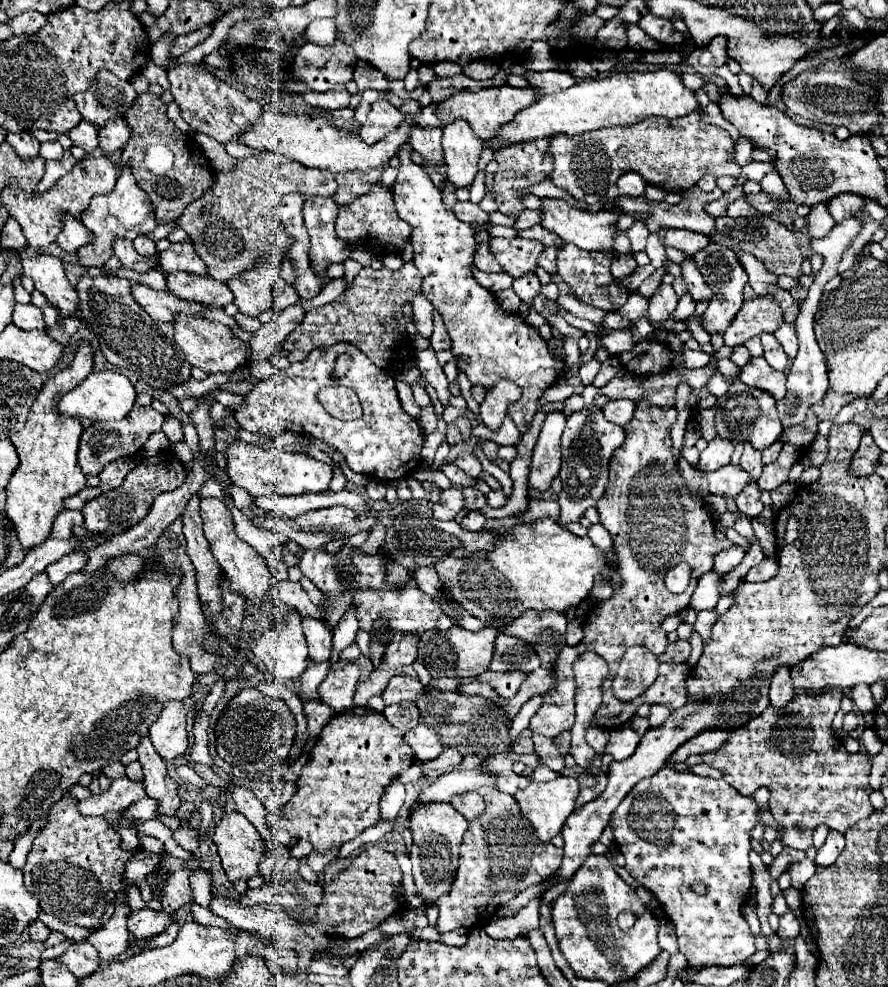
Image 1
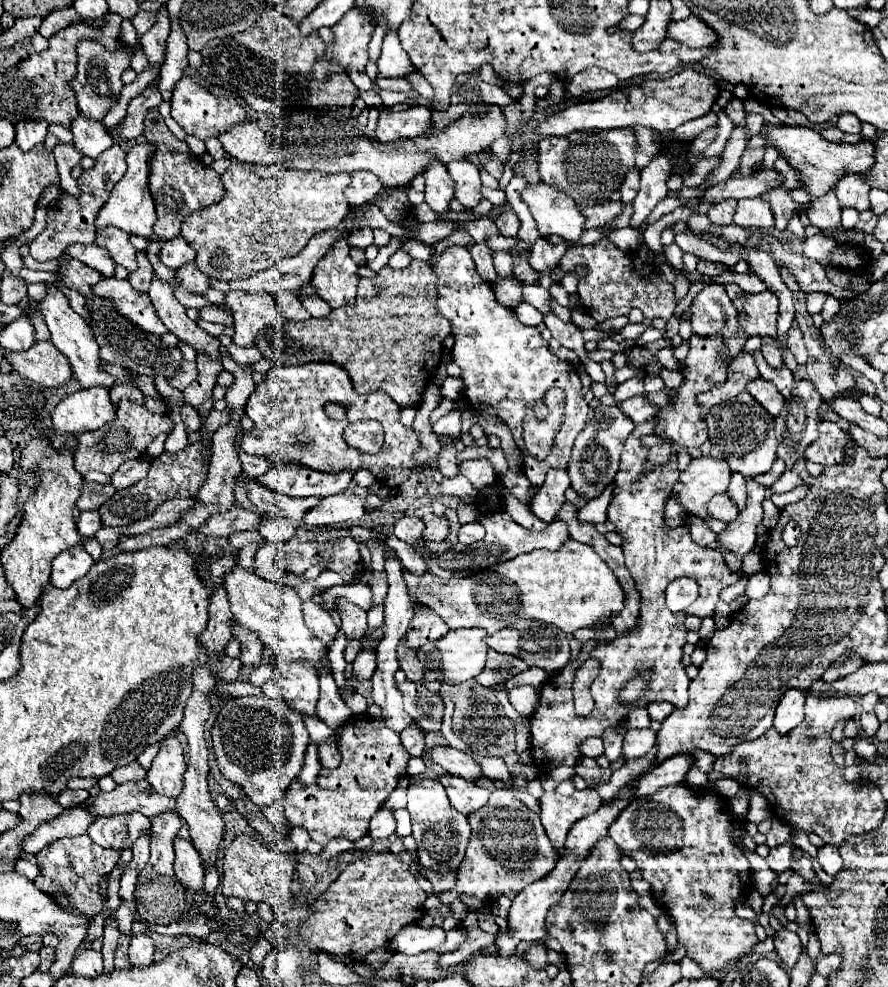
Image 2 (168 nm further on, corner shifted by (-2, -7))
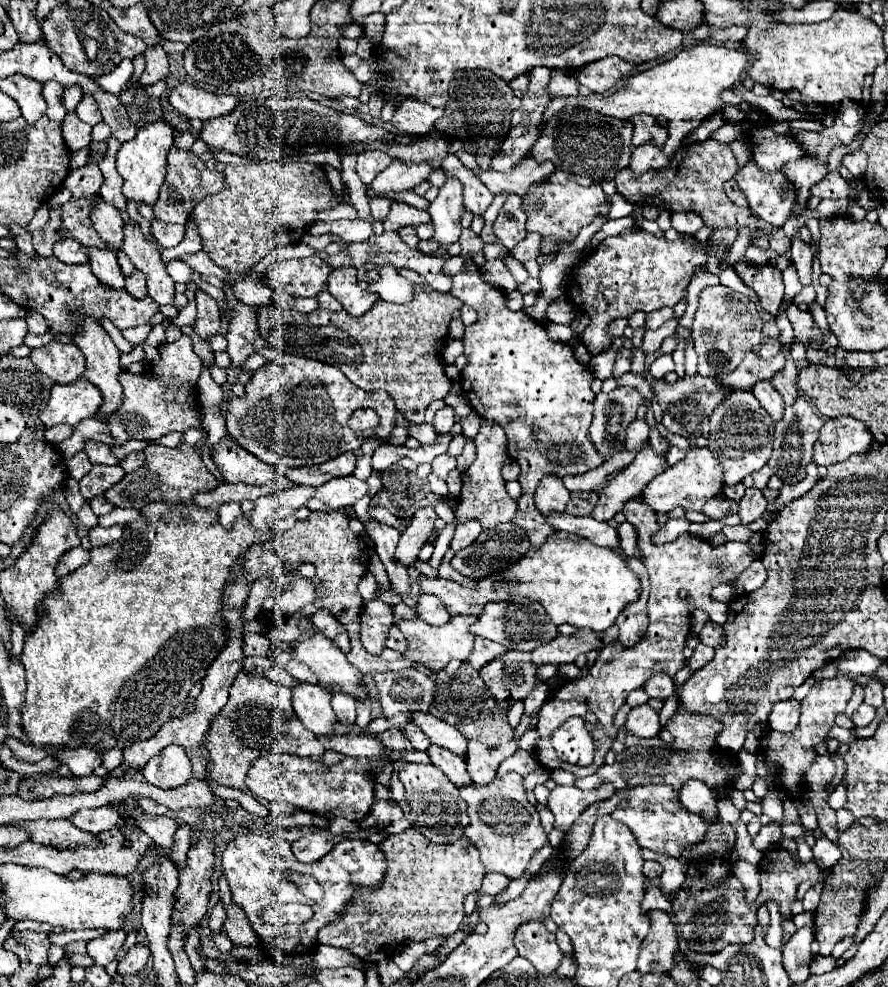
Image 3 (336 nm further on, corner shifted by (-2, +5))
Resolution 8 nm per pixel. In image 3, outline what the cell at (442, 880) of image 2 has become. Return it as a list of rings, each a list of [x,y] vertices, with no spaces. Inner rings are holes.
[[[408,828],[402,834],[388,836],[384,842],[380,842],[382,852],[388,858],[388,872],[384,882],[372,890],[372,888],[358,888],[356,894],[356,904],[350,904],[346,914],[340,916],[338,922],[332,922],[324,926],[318,932],[318,942],[328,944],[328,946],[338,946],[346,948],[358,958],[364,958],[364,962],[382,962],[392,958],[394,950],[404,942],[404,940],[428,940],[434,936],[452,936],[464,918],[464,898],[472,892],[478,892],[482,886],[484,878],[484,868],[478,856],[478,850],[466,836],[452,844],[432,844],[426,836],[422,836],[418,830]]]

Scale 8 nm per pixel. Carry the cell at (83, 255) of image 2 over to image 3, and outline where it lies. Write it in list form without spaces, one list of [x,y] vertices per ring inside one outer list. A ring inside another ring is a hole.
[[[88,248],[88,254],[90,254],[92,274],[100,280],[100,284],[110,286],[114,290],[122,290],[124,288],[124,274],[118,266],[118,260],[116,260],[114,252]]]

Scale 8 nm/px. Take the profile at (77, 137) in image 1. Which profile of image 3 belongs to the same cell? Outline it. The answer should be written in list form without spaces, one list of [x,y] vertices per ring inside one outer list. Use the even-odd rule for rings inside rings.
[[[83,96],[76,108],[76,114],[82,122],[94,126],[103,120],[94,96]]]

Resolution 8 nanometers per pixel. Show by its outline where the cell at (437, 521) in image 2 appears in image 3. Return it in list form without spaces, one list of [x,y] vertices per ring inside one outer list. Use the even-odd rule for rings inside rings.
[[[432,506],[416,510],[416,514],[410,520],[410,526],[402,532],[398,548],[396,548],[396,560],[402,566],[408,568],[418,558],[420,548],[424,546],[428,534],[434,528],[434,520],[436,520],[436,512]]]

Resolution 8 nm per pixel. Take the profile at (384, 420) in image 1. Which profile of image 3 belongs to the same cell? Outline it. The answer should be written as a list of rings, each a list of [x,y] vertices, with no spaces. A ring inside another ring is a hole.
[[[282,354],[278,360],[266,362],[252,374],[250,382],[246,384],[246,394],[242,398],[234,396],[232,400],[226,402],[224,418],[226,418],[226,432],[236,440],[238,446],[252,452],[252,456],[256,456],[264,464],[272,466],[276,472],[284,474],[286,468],[314,466],[314,464],[332,460],[344,452],[358,452],[362,442],[368,436],[388,438],[388,434],[394,428],[396,408],[394,408],[394,400],[386,392],[360,390],[350,380],[346,380],[346,376],[342,372],[338,372],[338,368],[334,368],[330,364],[322,364],[318,360],[306,360],[302,356]],[[360,408],[376,410],[376,414],[380,418],[376,428],[362,432],[362,430],[352,430],[348,426],[350,416]]]

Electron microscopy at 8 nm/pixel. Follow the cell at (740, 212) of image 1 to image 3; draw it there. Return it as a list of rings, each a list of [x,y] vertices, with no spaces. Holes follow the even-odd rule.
[[[754,160],[746,162],[734,176],[740,190],[750,202],[750,210],[760,220],[766,220],[772,226],[782,226],[790,212],[794,212],[794,184],[786,180],[786,174],[780,172],[762,172]]]

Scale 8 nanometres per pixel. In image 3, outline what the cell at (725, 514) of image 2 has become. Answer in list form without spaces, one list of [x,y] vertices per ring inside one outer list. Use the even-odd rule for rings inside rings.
[[[710,498],[702,508],[702,514],[708,516],[710,520],[722,520],[728,516],[728,512],[730,512],[730,502],[720,498]]]

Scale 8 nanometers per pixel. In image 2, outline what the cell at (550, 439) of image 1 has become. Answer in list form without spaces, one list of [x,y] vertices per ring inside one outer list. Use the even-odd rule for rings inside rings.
[[[550,468],[542,488],[532,498],[532,512],[544,522],[554,520],[556,512],[564,504],[564,492],[568,486],[570,486],[570,480],[566,470]]]

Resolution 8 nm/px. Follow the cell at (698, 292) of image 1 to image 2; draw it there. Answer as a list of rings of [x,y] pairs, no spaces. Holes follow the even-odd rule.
[[[706,284],[704,290],[696,294],[690,304],[692,310],[692,332],[698,336],[712,336],[722,334],[726,344],[730,346],[730,356],[738,356],[746,334],[738,332],[738,312],[728,298],[724,286],[720,284]]]

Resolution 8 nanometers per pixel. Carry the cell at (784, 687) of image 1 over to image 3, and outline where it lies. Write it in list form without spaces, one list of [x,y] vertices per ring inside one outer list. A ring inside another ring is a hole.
[[[782,700],[774,704],[770,712],[770,728],[776,732],[792,732],[798,726],[798,714],[800,714],[800,702],[796,700]]]

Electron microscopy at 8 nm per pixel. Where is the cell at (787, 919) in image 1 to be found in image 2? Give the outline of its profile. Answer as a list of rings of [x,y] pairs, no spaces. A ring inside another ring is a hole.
[[[786,928],[778,930],[776,936],[774,936],[774,944],[776,944],[776,952],[778,956],[788,964],[788,966],[794,966],[800,952],[802,952],[802,944],[800,944],[800,938],[796,932],[790,932]]]

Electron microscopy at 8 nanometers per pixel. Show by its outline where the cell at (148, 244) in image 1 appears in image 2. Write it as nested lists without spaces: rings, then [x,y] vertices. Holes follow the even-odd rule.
[[[138,252],[138,270],[130,274],[128,280],[138,292],[148,292],[150,282],[152,282],[152,266],[146,258],[146,252]]]

